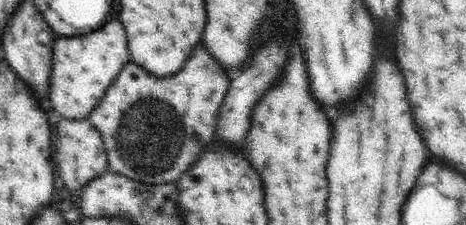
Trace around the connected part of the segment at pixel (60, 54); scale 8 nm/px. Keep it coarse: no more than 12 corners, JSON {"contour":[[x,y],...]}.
{"contour":[[120,19],[57,37],[48,103],[80,120],[130,60]]}

